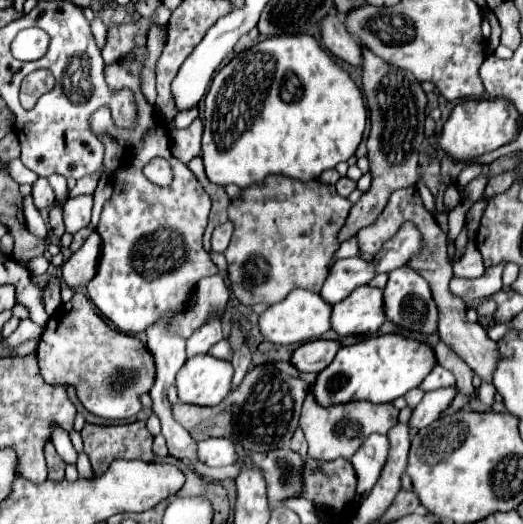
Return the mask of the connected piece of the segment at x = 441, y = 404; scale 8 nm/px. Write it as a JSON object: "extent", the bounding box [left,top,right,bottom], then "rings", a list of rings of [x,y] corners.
{"extent":[410,387,458,429],"rings":[[[442,387],[436,391],[430,391],[422,397],[422,401],[418,403],[418,407],[412,411],[410,417],[410,427],[414,429],[424,429],[430,423],[434,423],[454,401],[454,397],[458,395],[458,387]]]}

